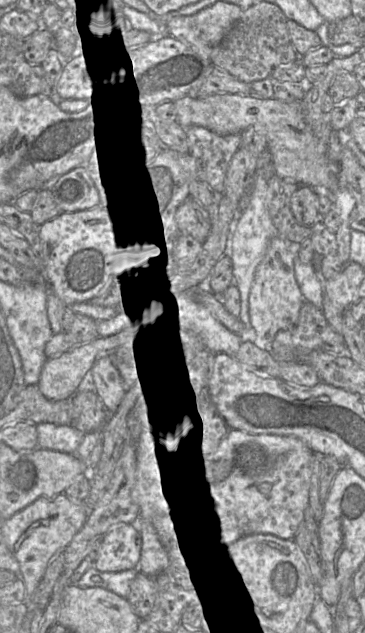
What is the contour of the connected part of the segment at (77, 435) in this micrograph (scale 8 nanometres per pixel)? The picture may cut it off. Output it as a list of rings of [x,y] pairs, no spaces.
[[[41,423],[36,428],[38,448],[67,454],[76,453],[85,435],[71,425]]]

